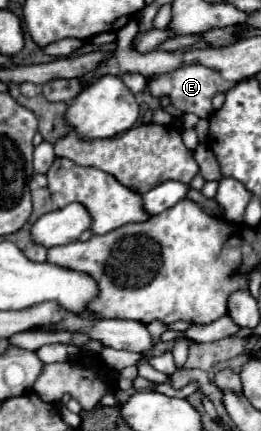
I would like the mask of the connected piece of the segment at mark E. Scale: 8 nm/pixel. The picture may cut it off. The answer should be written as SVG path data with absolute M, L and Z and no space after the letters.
M186 65L168 75L148 79L148 89L154 97L168 95L176 109L198 117L210 117L212 97L218 91L228 91L232 85L204 65Z

